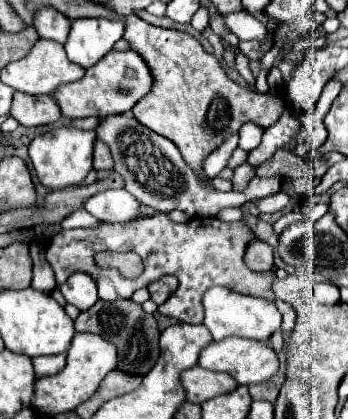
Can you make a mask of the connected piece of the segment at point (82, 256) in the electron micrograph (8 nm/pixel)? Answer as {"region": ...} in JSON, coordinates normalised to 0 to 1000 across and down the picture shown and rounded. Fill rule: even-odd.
{"region":[[[454,508],[443,518],[374,527],[374,537],[293,532],[270,547],[178,551],[132,585],[132,618],[155,642],[167,685],[190,671],[190,642],[207,652],[236,647],[276,671],[282,709],[299,718],[374,714],[385,695],[425,685],[431,675],[477,656],[500,656],[517,671],[517,680],[483,709],[483,718],[471,718],[454,733],[454,742],[529,771],[580,771],[586,757],[580,709],[586,695],[598,695],[615,680],[655,685],[661,695],[695,704],[793,718],[793,704],[782,695],[782,671],[793,666],[787,647],[736,652],[701,632],[695,613],[724,570],[736,566],[701,527],[644,532],[626,523],[546,523],[534,532],[494,532],[477,513]],[[282,599],[391,599],[414,623],[414,652],[391,666],[362,666],[328,642],[287,642],[270,623],[270,609]]]}

